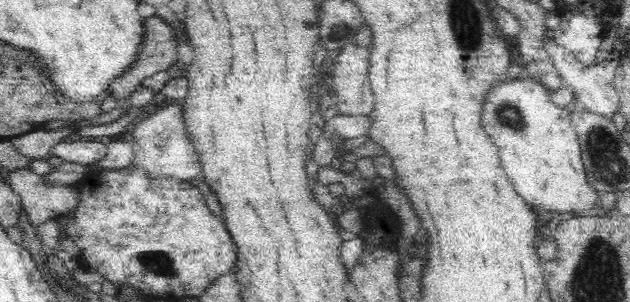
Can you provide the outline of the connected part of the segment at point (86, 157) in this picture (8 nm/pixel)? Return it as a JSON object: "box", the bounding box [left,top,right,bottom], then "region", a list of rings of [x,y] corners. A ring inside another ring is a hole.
{"box":[49,141,107,166],"region":[[[76,141],[74,143],[58,143],[49,157],[58,157],[66,163],[82,166],[96,165],[107,155],[107,146],[98,141]]]}

